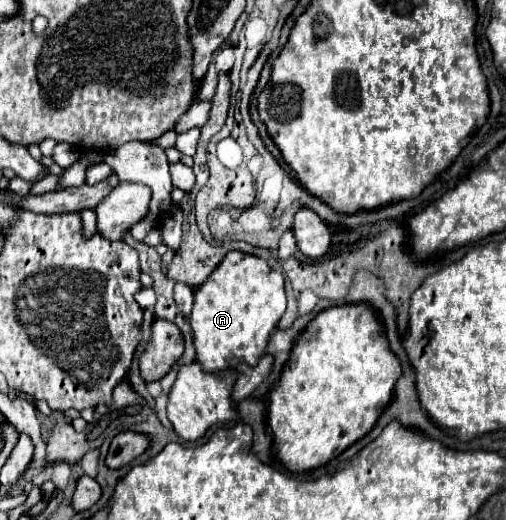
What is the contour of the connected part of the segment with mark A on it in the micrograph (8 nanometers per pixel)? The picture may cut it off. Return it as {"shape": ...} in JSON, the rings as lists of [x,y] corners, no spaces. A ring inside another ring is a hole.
{"shape":[[[229,251],[223,261],[217,265],[217,269],[207,277],[207,281],[195,289],[195,303],[193,313],[189,317],[191,329],[193,329],[193,343],[197,351],[197,363],[207,371],[223,371],[237,367],[239,363],[257,365],[257,361],[263,357],[265,347],[269,343],[271,333],[275,331],[279,319],[285,313],[285,277],[283,273],[269,267],[267,261],[247,255],[243,251]]]}

